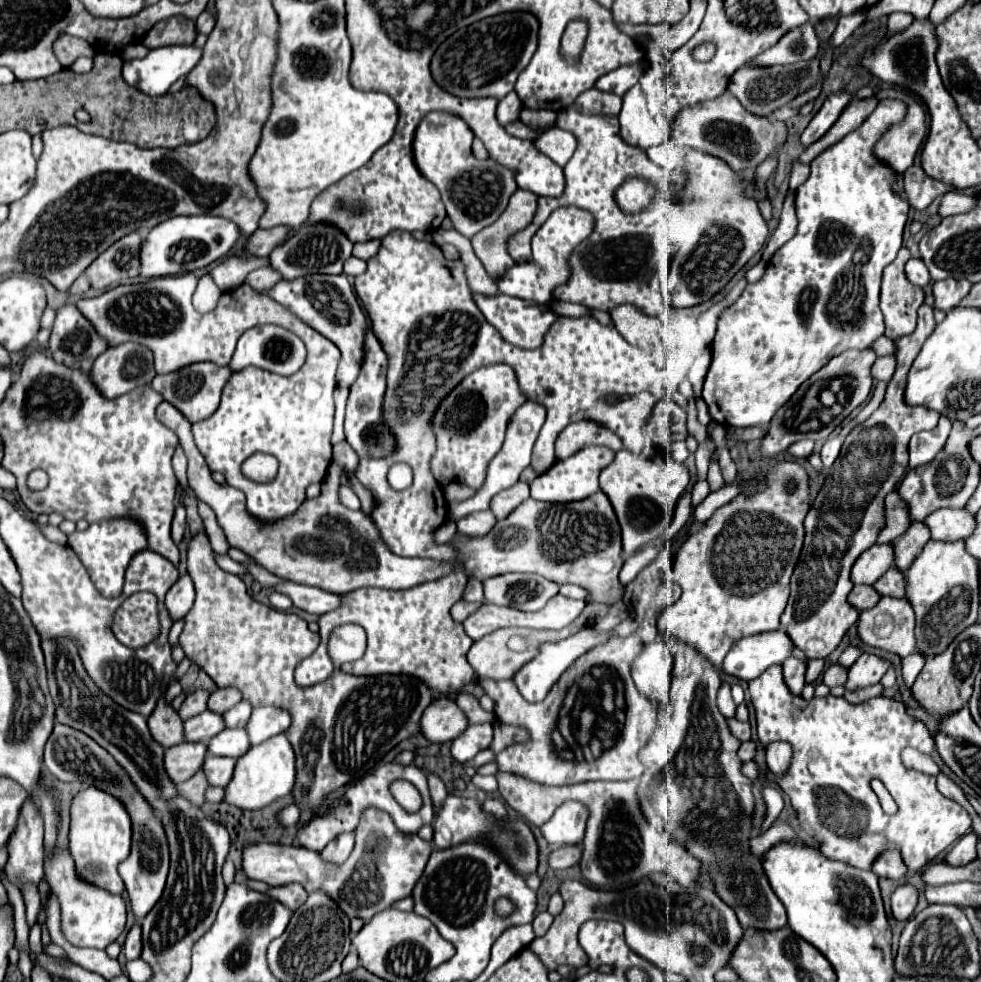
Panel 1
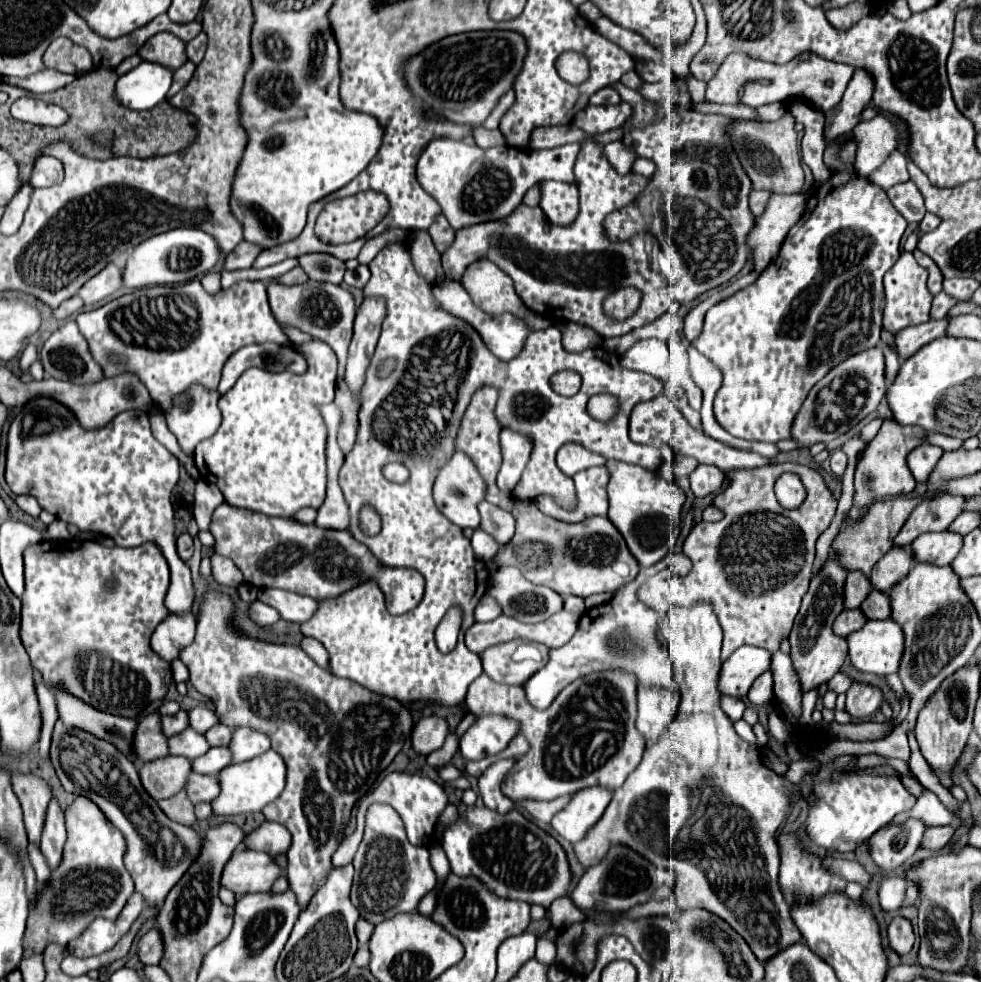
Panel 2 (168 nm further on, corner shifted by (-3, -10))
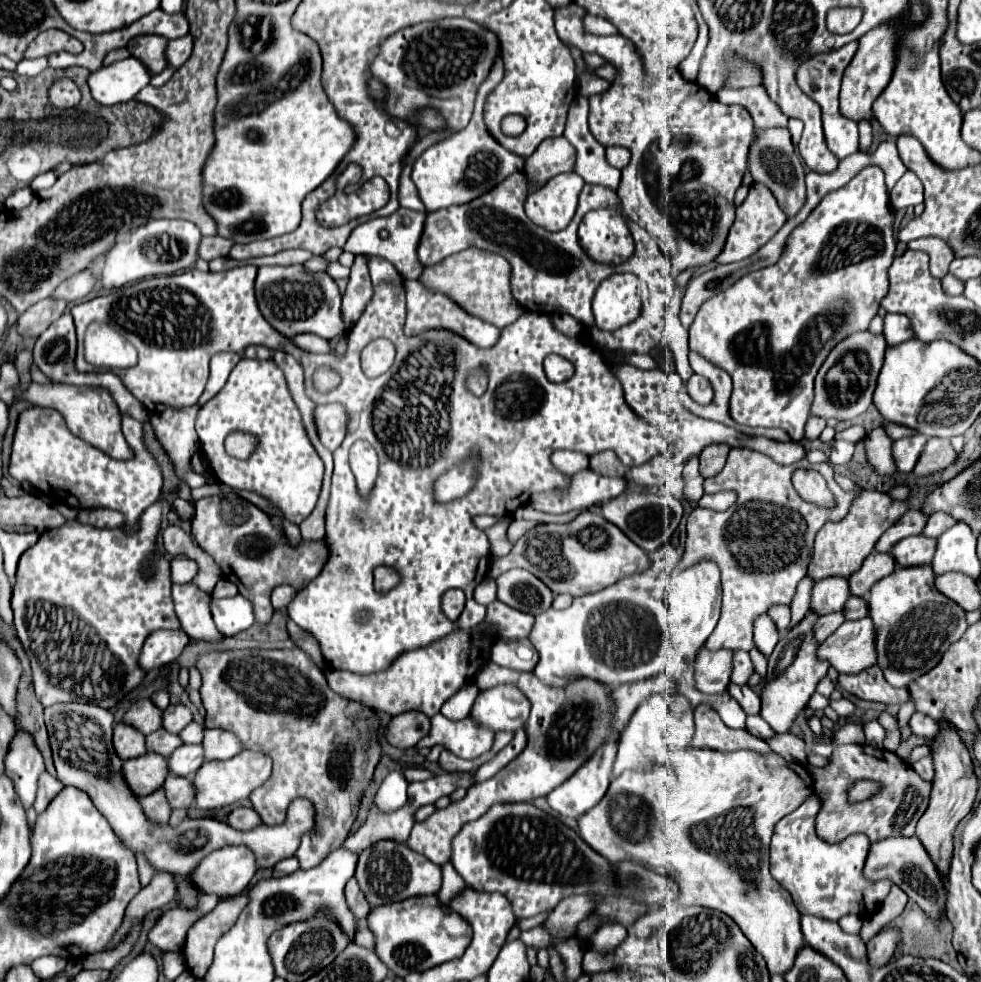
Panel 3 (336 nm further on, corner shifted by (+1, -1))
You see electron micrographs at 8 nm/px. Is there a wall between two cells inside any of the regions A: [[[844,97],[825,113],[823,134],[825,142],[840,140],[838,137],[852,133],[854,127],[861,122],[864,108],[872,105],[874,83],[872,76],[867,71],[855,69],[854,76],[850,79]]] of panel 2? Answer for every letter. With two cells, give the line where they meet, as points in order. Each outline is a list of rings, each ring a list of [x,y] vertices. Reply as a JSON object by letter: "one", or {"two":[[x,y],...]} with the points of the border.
{"A":"one"}

